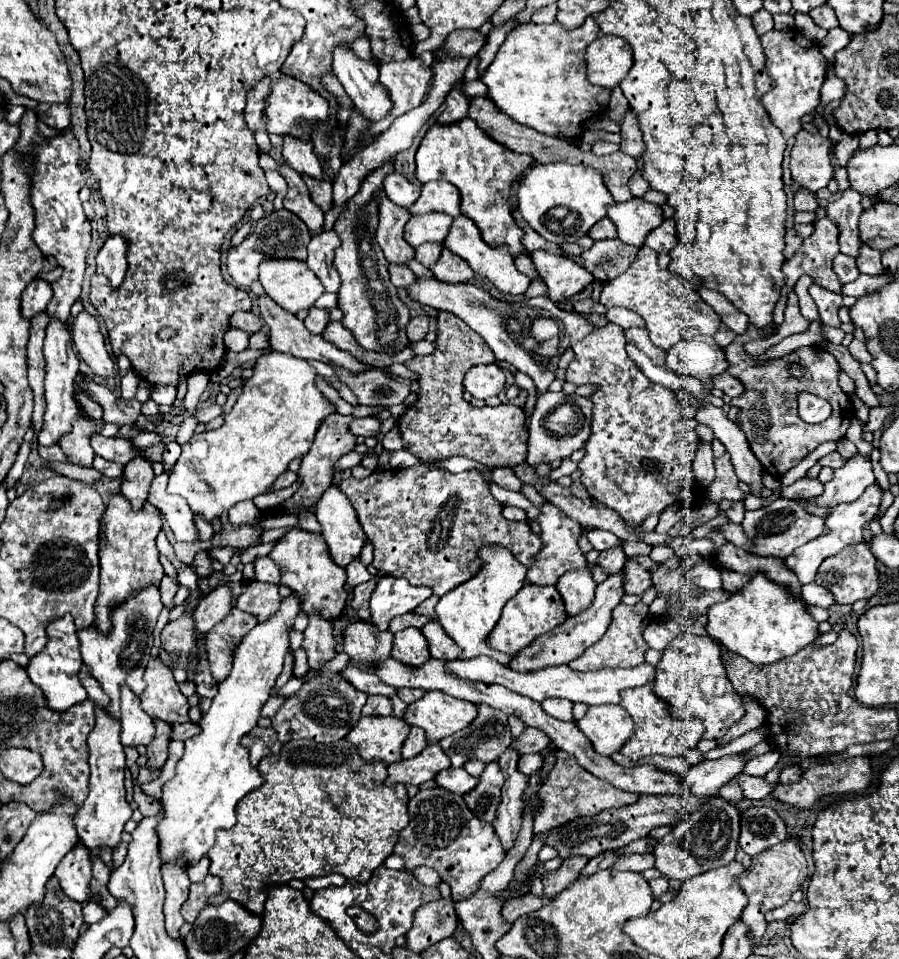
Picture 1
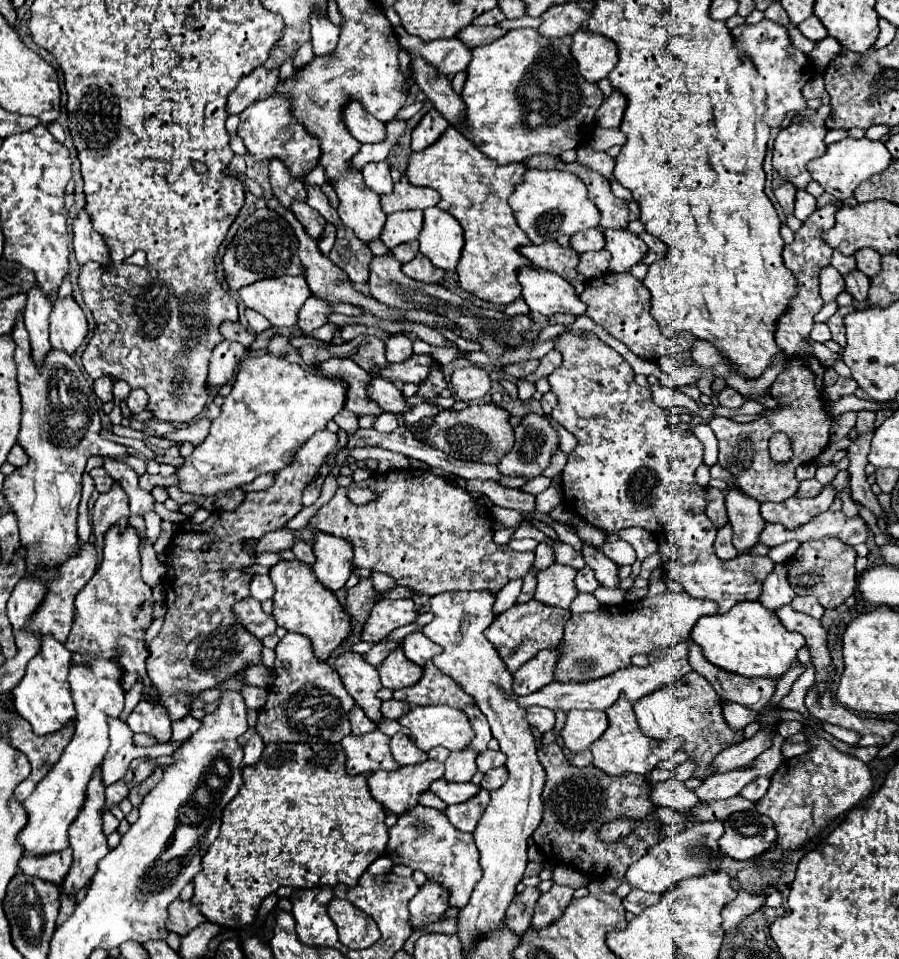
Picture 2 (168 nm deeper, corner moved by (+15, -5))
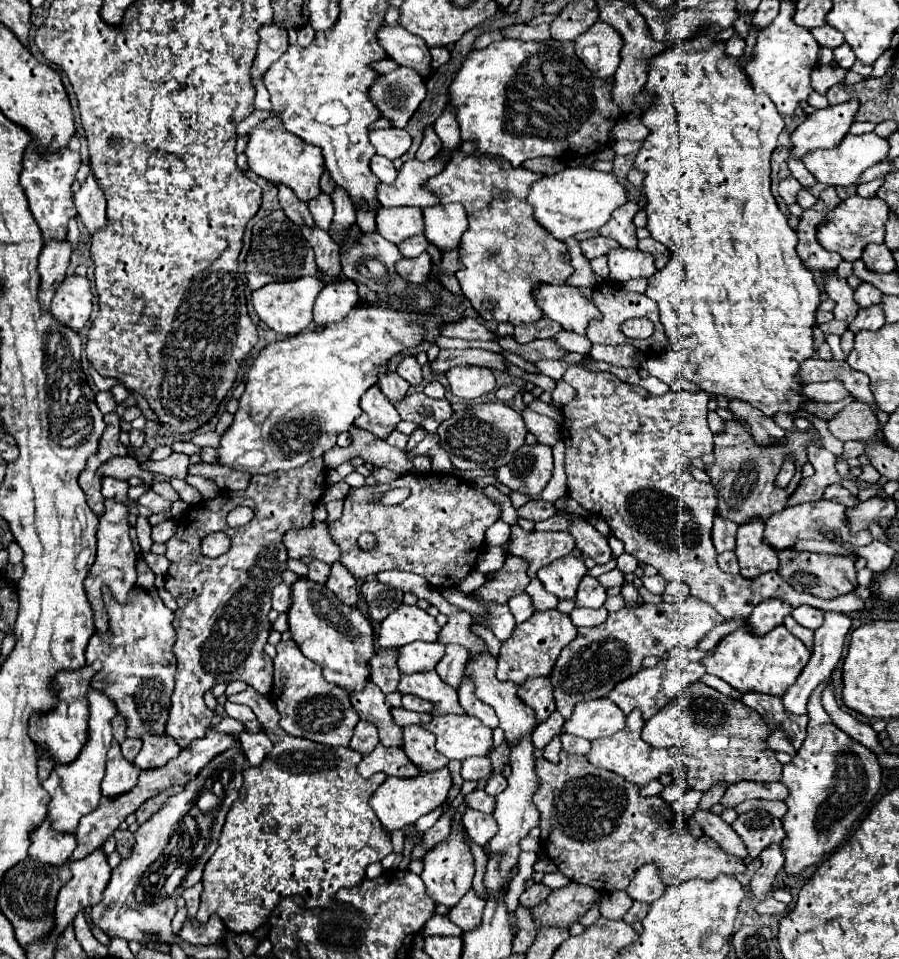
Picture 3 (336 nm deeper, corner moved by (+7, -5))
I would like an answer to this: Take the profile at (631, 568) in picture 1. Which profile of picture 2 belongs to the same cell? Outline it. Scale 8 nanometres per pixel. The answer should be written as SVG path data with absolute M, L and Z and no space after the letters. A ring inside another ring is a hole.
M584 543L582 547L584 553L584 561L586 565L590 565L596 573L596 579L600 581L602 587L610 587L616 589L620 585L620 577L618 577L618 565L614 561L610 561L608 557L604 557L602 553L598 553L590 543Z

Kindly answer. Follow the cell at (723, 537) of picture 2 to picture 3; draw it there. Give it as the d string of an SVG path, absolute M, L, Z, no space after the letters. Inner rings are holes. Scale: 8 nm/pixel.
M734 553L718 555L718 565L720 565L720 569L726 571L726 573L732 573L732 575L738 573L738 561L736 561L736 555L734 555Z

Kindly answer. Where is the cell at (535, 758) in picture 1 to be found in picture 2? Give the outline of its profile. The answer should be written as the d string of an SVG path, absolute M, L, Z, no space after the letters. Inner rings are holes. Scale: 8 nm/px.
M496 767L496 769L492 769L492 771L488 771L488 773L484 775L480 787L488 789L488 791L494 791L494 789L498 789L500 785L504 785L506 777L508 777L508 771L506 771L504 767Z

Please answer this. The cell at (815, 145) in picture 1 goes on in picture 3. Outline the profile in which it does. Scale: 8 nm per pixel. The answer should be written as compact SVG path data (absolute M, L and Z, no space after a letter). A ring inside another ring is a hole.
M846 101L808 115L806 121L792 133L792 155L802 159L812 149L836 147L850 131L858 105L858 101Z

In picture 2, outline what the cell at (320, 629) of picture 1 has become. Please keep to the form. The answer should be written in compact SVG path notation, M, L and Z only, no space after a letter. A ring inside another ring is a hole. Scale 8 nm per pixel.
M286 633L276 647L274 671L274 689L268 689L268 703L258 711L256 723L256 731L266 743L340 743L350 735L348 711L354 701L336 669L316 657L308 637Z

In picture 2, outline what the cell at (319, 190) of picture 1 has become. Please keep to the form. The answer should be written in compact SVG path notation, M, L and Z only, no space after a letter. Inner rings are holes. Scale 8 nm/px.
M294 201L290 209L292 209L292 213L296 215L296 219L304 225L306 233L308 233L312 239L318 239L320 233L322 233L322 229L324 229L326 219L324 219L316 209L312 209L308 203L304 203L304 201Z

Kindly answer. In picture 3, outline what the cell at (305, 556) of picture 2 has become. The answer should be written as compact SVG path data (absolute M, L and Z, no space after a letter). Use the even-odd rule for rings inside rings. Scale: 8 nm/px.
M312 561L310 565L308 565L308 569L310 569L310 573L308 573L308 579L312 579L314 583L326 583L328 581L328 573L330 573L330 567L326 565L326 563L320 563L320 561Z

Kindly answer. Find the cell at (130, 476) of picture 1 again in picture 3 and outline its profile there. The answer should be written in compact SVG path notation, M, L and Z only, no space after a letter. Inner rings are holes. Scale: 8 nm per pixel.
M106 501L106 513L100 517L100 523L98 523L98 531L96 531L96 537L98 537L96 561L94 561L90 573L88 573L86 581L84 581L86 595L88 595L88 601L90 601L92 611L94 611L94 631L96 633L108 633L108 613L106 613L104 601L102 601L102 587L108 587L112 597L116 601L124 603L126 597L128 597L128 591L136 583L136 559L138 559L138 555L134 553L132 541L128 537L130 527L128 527L126 515L128 515L126 505L120 505L116 501Z

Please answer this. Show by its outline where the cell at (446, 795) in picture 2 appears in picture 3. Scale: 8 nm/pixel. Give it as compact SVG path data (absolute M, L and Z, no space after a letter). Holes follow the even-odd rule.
M472 791L468 797L466 797L466 803L472 807L472 809L478 809L482 813L492 813L494 807L496 807L496 799L490 797L486 791Z

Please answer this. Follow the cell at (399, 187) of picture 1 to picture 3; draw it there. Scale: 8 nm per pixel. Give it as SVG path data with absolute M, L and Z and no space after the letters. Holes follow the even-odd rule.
M374 155L374 157L372 157L370 169L372 169L372 173L374 173L382 183L392 183L392 181L396 179L396 173L398 173L398 171L394 169L392 161L386 159L386 157L382 157L382 155Z

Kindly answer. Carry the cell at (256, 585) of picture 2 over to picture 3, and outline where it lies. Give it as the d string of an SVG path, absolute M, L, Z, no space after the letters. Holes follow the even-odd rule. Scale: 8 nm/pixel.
M280 583L272 591L272 609L278 613L288 613L290 605L292 605L292 587L286 583Z

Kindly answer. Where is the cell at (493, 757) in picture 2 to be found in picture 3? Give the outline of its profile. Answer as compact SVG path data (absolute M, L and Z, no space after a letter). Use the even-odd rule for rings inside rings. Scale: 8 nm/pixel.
M468 757L462 761L462 779L464 781L478 781L486 775L490 775L492 767L490 767L490 759L488 757Z

